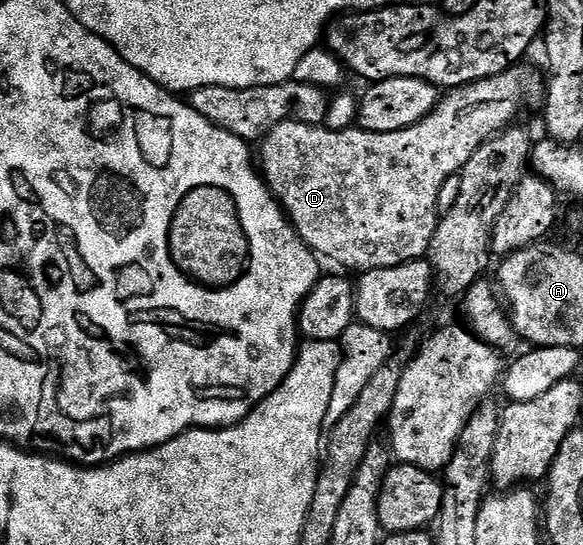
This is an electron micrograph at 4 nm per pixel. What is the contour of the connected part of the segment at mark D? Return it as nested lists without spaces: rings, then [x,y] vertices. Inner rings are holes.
[[[519,62],[506,72],[496,74],[492,78],[477,80],[471,84],[465,84],[459,88],[449,89],[439,99],[438,105],[420,122],[408,126],[404,130],[395,132],[366,132],[364,129],[351,126],[349,128],[331,128],[329,126],[319,126],[317,124],[301,124],[295,120],[285,120],[283,124],[278,124],[272,131],[266,133],[260,141],[262,147],[262,164],[260,160],[260,171],[262,179],[274,193],[278,203],[282,205],[287,217],[292,221],[295,230],[300,234],[300,238],[318,253],[319,257],[335,260],[338,264],[343,264],[346,268],[358,268],[362,272],[371,272],[377,268],[393,268],[395,264],[407,264],[409,260],[421,260],[427,255],[429,250],[429,240],[437,228],[440,219],[438,210],[438,195],[445,180],[450,175],[459,175],[462,167],[472,158],[473,152],[488,139],[497,136],[498,133],[505,131],[519,118],[518,111],[522,107],[534,108],[543,103],[546,99],[546,83],[543,73],[542,76],[534,68],[529,68],[526,62]]]

